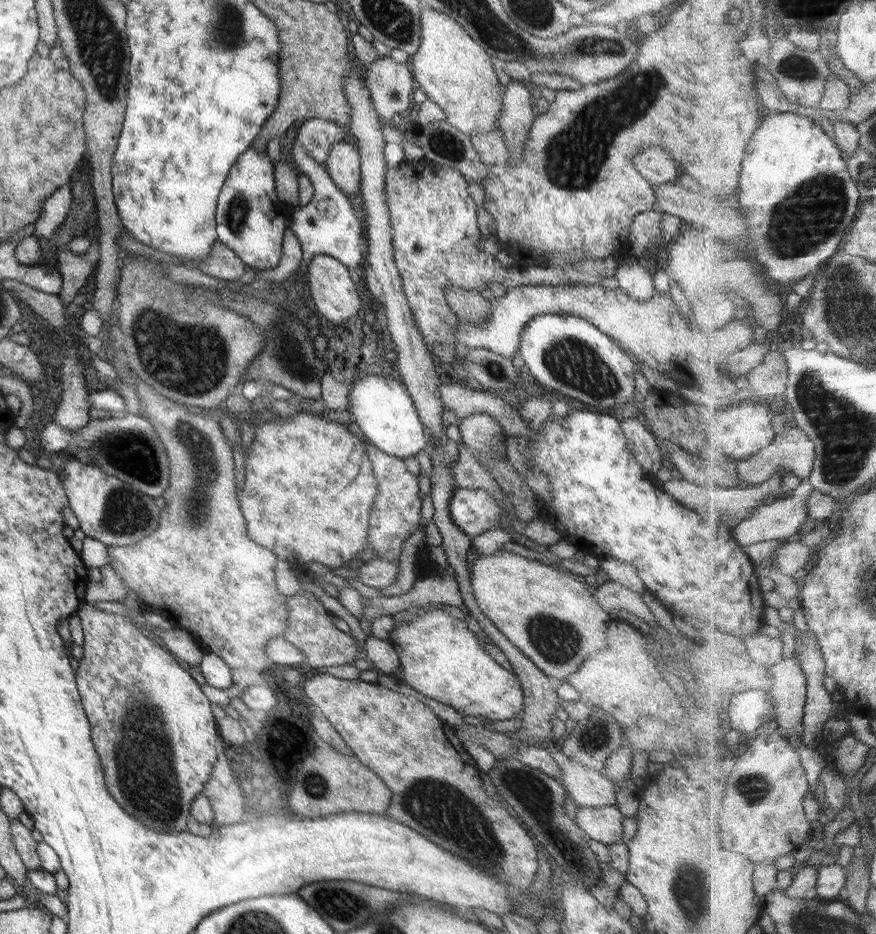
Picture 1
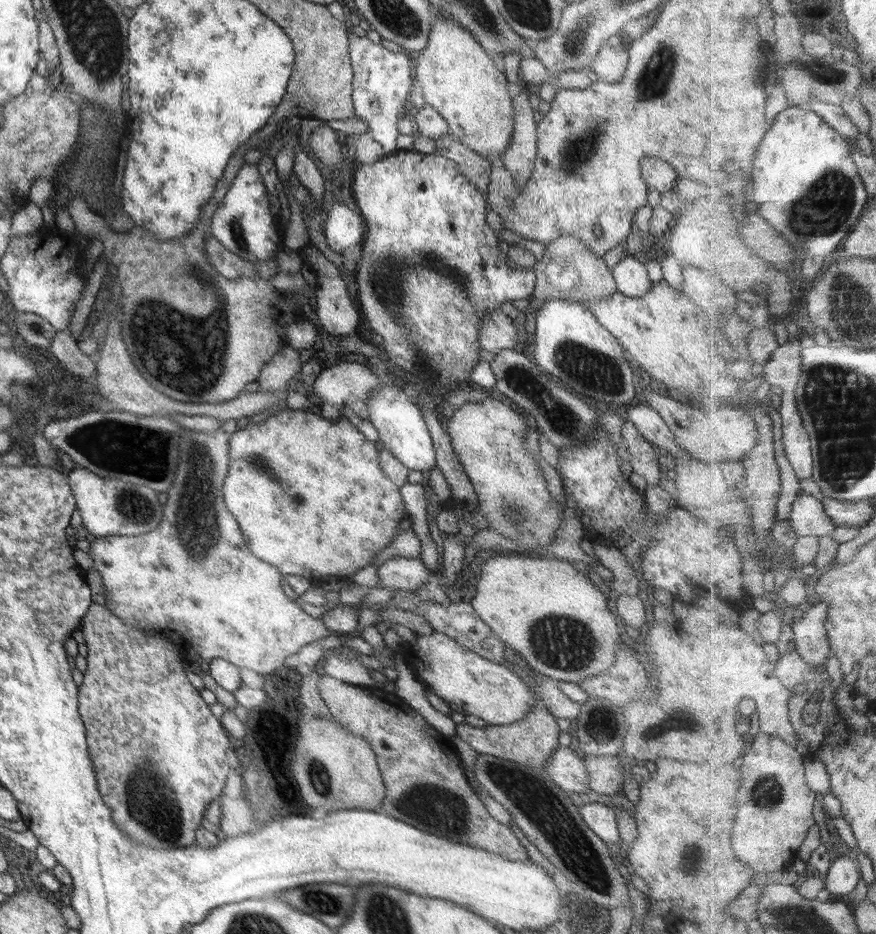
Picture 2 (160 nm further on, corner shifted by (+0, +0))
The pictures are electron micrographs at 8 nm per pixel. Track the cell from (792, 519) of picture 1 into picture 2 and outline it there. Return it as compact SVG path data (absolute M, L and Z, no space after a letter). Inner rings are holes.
M799 492L792 502L788 519L797 537L831 537L837 528L834 520L823 510L821 500L803 492Z

